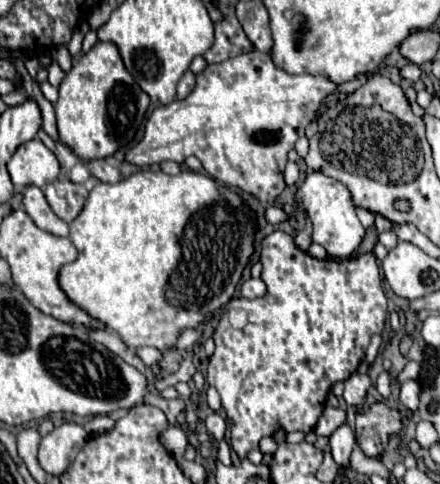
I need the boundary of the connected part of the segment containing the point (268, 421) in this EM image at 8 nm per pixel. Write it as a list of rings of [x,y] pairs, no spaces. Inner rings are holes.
[[[273,232],[269,236],[265,236],[261,240],[261,279],[267,284],[267,294],[255,300],[245,300],[245,298],[233,298],[231,302],[245,302],[245,312],[249,316],[247,324],[243,330],[235,330],[231,328],[229,320],[227,320],[227,312],[219,318],[219,324],[215,328],[215,352],[209,358],[209,370],[207,370],[207,384],[215,386],[217,392],[221,394],[221,402],[223,408],[227,412],[227,420],[231,424],[231,448],[237,452],[237,456],[243,460],[247,458],[247,454],[255,448],[259,448],[259,440],[263,436],[273,436],[273,432],[285,430],[285,432],[311,432],[317,426],[317,420],[325,408],[325,400],[327,394],[331,390],[331,386],[339,380],[347,380],[351,376],[351,372],[357,370],[359,362],[365,356],[365,350],[369,346],[369,340],[373,334],[381,334],[385,328],[385,320],[387,320],[387,298],[383,294],[381,288],[381,276],[379,276],[379,266],[377,266],[377,258],[367,252],[367,254],[359,254],[359,258],[349,258],[349,260],[333,260],[333,258],[325,258],[325,260],[317,260],[313,256],[309,256],[307,252],[303,252],[301,248],[297,248],[297,244],[293,242],[293,238],[285,232]]]

